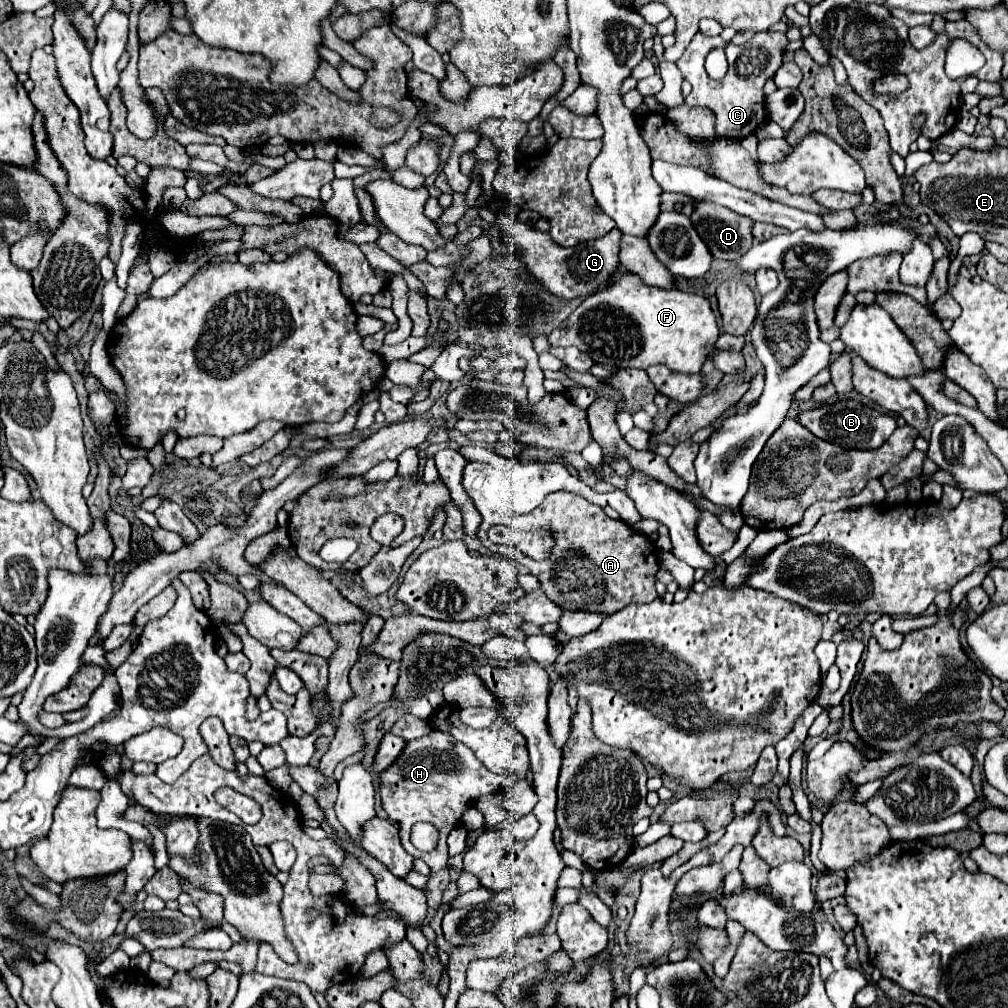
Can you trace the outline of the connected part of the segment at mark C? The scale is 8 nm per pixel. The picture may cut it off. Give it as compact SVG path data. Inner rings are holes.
M697 32L693 36L691 44L687 46L685 54L677 60L677 66L683 72L685 80L691 82L691 86L693 86L693 92L685 98L685 104L687 106L707 106L709 110L717 110L719 136L735 138L735 140L747 138L767 120L763 84L771 76L775 76L775 72L783 64L785 44L787 44L785 32L759 32L743 46L735 46L721 38L711 38L711 36ZM717 46L721 46L725 50L727 60L729 60L729 72L725 74L723 80L713 80L705 72L705 58Z

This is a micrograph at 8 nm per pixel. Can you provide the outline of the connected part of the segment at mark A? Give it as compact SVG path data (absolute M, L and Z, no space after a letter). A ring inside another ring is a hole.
M467 462L463 470L463 488L483 516L483 522L477 530L477 538L481 540L481 544L495 554L507 554L525 564L531 574L539 578L541 590L547 590L547 598L559 602L559 606L565 606L565 610L581 608L613 614L631 602L647 604L657 598L655 572L659 570L659 548L647 536L633 532L631 526L623 520L609 518L601 506L591 504L583 496L573 492L555 492L549 494L547 500L529 514L511 516L511 512L507 510L499 512L497 476L493 474L493 466L483 462ZM493 524L505 524L517 530L541 528L543 524L551 524L557 538L551 558L545 562L537 562L521 554L519 550L493 544L487 538L487 530Z

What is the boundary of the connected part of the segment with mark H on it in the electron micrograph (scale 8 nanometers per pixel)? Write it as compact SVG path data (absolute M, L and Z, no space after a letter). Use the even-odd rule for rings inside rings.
M431 732L417 740L409 740L397 760L379 774L379 794L381 806L387 812L389 820L399 826L401 843L407 853L414 858L421 858L431 866L431 872L439 872L447 866L447 836L453 828L461 826L461 816L475 806L477 798L483 794L493 794L499 790L513 788L519 778L513 774L493 774L483 762L471 754L461 742L443 732ZM415 822L431 822L439 828L439 844L433 852L421 852L411 844L409 834Z

